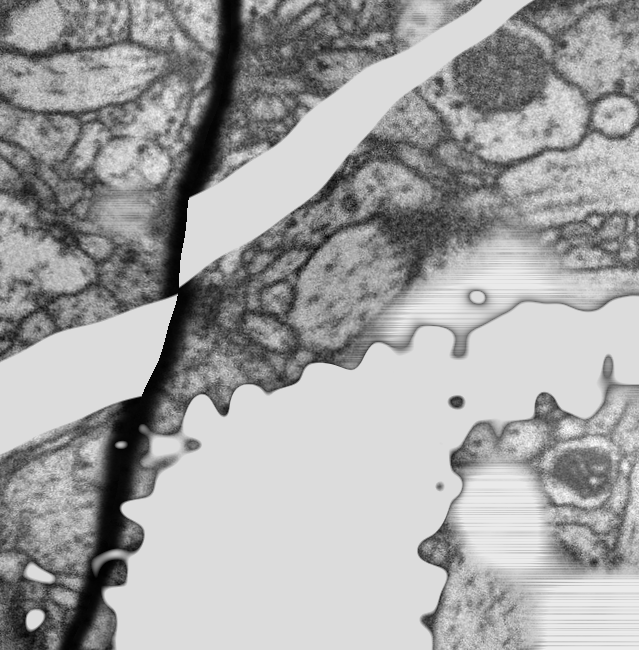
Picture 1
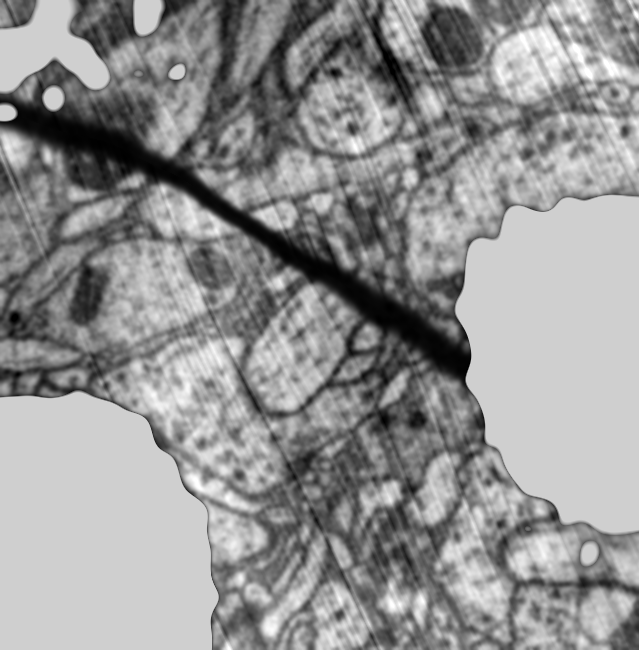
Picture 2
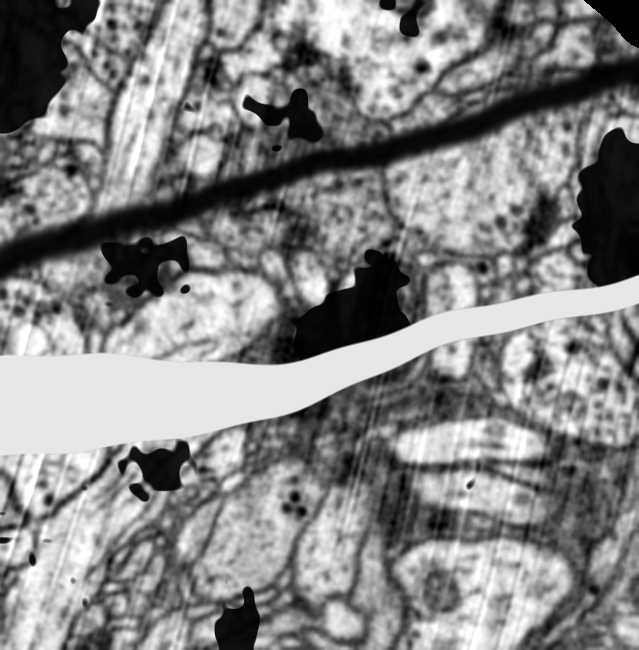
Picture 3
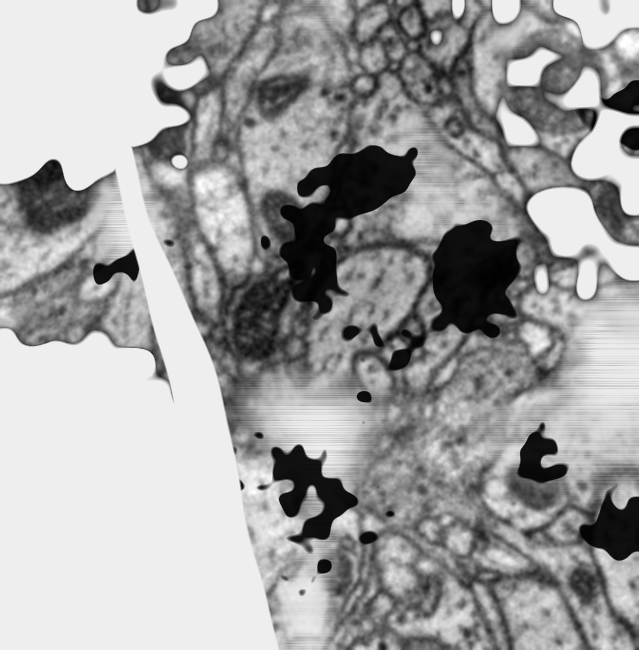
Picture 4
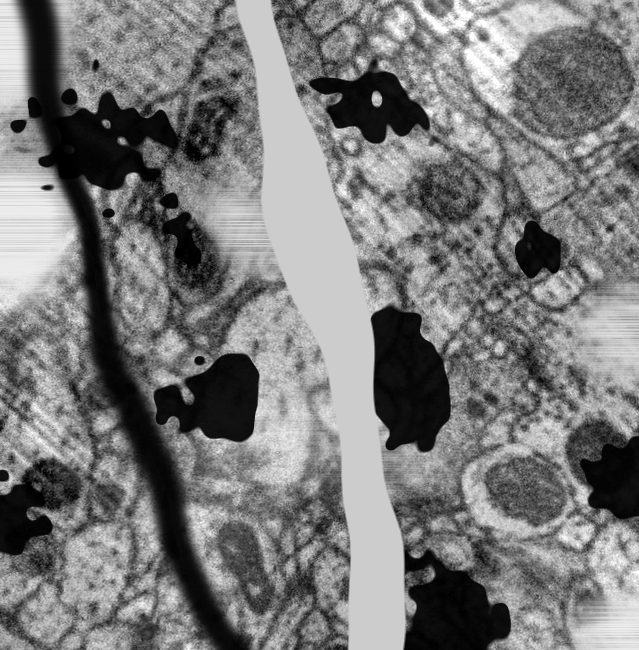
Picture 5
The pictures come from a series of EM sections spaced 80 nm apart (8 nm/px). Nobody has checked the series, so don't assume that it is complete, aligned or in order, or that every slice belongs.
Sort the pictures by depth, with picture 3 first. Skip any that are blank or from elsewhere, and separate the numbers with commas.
3, 1, 2, 4, 5

